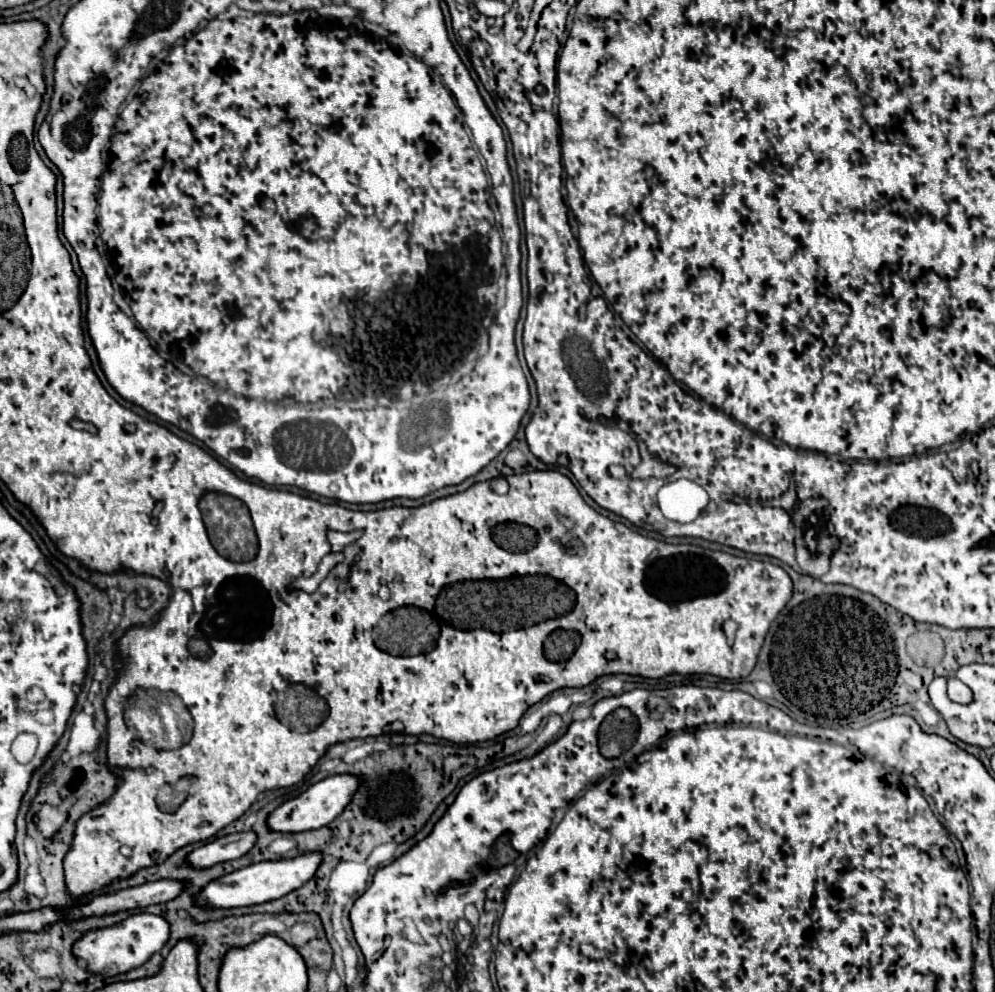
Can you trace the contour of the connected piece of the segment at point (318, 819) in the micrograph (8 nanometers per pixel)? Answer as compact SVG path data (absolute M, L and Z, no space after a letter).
M352 774L328 776L328 778L320 780L318 784L310 786L302 796L292 798L292 800L284 802L282 806L278 806L270 814L268 826L274 832L306 832L306 830L322 828L344 812L344 808L350 804L350 800L352 800L352 796L354 796L354 792L358 790L360 784L362 784L362 780L358 776L352 776Z

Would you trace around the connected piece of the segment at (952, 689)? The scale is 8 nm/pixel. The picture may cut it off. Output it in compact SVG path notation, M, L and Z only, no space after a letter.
M958 678L948 680L948 696L952 702L958 702L958 704L970 704L974 700L972 690L966 684L962 684Z

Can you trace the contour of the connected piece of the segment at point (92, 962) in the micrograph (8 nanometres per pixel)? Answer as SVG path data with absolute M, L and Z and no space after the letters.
M140 912L128 916L124 922L112 924L110 928L88 930L86 934L82 934L80 940L74 942L72 954L74 958L82 958L88 962L86 970L102 976L114 976L142 966L154 952L158 952L168 942L168 936L170 928L162 916Z

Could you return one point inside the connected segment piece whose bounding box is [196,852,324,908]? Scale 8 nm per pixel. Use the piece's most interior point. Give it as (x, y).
(265, 881)

